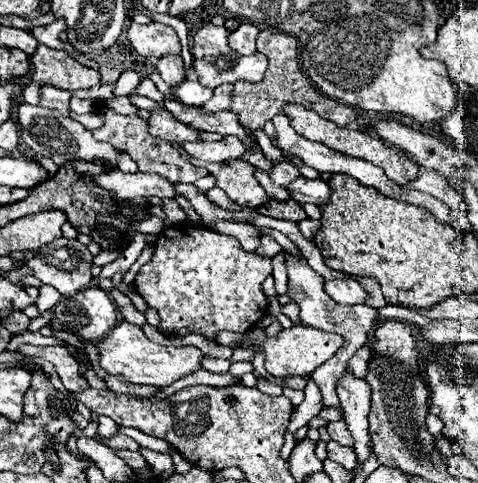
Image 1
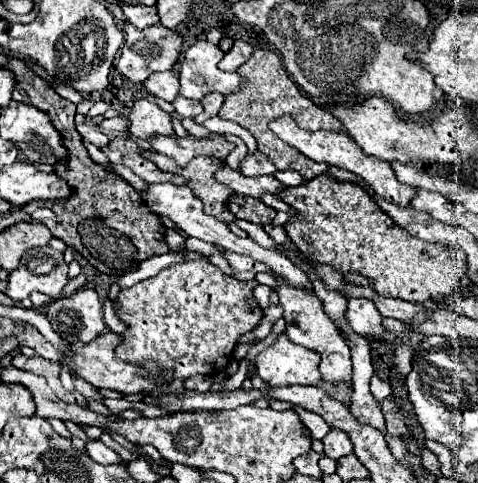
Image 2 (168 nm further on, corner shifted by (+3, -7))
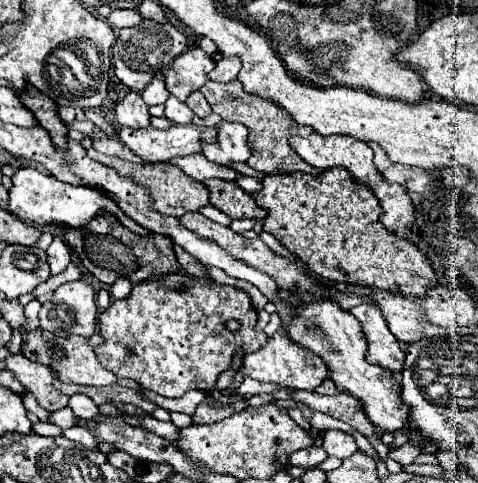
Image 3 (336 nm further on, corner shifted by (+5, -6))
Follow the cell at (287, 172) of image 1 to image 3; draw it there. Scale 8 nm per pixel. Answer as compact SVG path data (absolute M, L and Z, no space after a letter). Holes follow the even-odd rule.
M222 120L216 126L218 138L216 142L206 142L206 146L202 146L202 154L216 164L228 166L230 162L246 162L250 158L250 148L248 148L248 134L246 134L246 126L238 124L238 122L226 122Z

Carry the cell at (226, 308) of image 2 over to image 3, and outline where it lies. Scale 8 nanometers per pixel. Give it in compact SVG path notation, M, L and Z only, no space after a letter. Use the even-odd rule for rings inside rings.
M188 274L150 278L150 282L140 282L132 288L130 298L114 300L98 320L100 334L104 338L102 346L98 346L96 356L100 364L110 370L116 378L132 378L144 390L152 390L166 398L180 398L188 390L200 390L210 394L216 388L218 376L230 370L232 356L242 350L250 354L268 342L264 332L256 332L258 314L250 302L250 296L232 286L212 284L208 286L200 278L192 278ZM228 322L240 322L238 330L228 330Z

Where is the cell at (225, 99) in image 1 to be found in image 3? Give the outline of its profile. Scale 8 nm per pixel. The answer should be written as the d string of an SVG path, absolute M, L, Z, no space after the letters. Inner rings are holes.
M200 92L190 94L190 96L186 98L186 104L188 104L190 110L192 110L196 116L200 116L200 118L204 118L204 116L208 116L208 114L212 112L210 106L208 106L208 102L206 102L206 98L204 98Z

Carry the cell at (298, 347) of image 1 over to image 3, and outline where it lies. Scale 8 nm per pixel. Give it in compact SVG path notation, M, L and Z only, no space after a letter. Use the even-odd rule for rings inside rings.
M276 332L266 346L262 346L260 350L252 354L246 354L241 370L235 375L233 383L228 388L232 394L238 390L244 376L250 376L260 382L276 382L284 388L302 388L312 392L324 382L324 378L328 376L328 370L316 354L310 354L310 350L302 350L302 346L294 346L290 338L286 338L282 332Z

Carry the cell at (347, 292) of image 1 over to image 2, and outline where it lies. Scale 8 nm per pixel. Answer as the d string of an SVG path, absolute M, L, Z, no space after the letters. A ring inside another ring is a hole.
M348 299L346 307L346 321L348 325L358 333L358 335L374 335L380 337L380 319L382 315L378 313L376 305L370 299Z

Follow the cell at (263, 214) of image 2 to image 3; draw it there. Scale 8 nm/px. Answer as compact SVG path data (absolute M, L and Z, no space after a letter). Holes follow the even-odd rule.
M214 178L204 184L208 186L208 192L210 192L210 204L216 206L226 216L230 216L232 220L234 218L262 220L266 216L266 210L258 208L254 198L248 192L244 192L236 182Z

